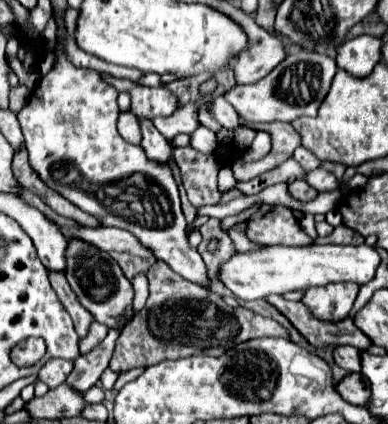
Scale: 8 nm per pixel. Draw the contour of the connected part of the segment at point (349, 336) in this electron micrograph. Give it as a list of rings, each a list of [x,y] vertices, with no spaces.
[[[268,296],[266,298],[272,306],[276,306],[296,328],[298,332],[316,348],[320,346],[336,346],[336,344],[350,344],[358,350],[368,350],[372,346],[370,338],[362,334],[352,318],[344,318],[342,322],[318,322],[302,302],[290,302],[282,296]]]

